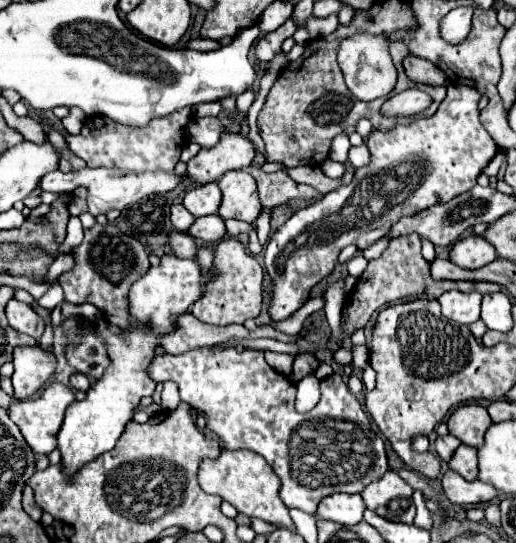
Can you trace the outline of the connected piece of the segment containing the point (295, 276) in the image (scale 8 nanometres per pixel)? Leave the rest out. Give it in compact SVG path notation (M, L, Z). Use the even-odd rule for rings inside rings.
M447 84L447 96L439 104L439 110L431 118L417 118L411 124L397 124L391 132L373 130L365 144L371 150L371 164L365 168L357 168L349 186L341 186L313 206L307 206L295 212L269 240L265 246L265 272L273 280L273 294L269 304L269 314L273 320L283 320L291 316L297 308L301 308L309 300L311 288L323 280L337 264L339 252L355 244L359 250L375 244L383 236L389 234L389 228L401 220L401 216L413 216L413 212L431 208L433 204L449 202L451 198L465 194L477 184L477 176L497 154L497 146L489 132L483 128L479 120L477 104L481 98L476 88Z

